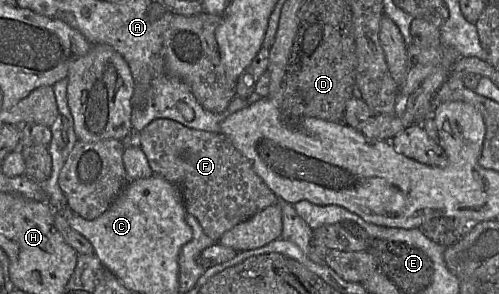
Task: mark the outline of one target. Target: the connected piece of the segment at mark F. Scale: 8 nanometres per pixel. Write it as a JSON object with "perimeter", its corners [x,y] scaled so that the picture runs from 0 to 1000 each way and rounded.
{"perimeter":[[[335,401],[311,405],[279,449],[281,503],[309,595],[359,636],[373,721],[395,741],[431,823],[475,762],[555,690],[555,667],[511,585],[503,548],[445,452],[379,435]]]}

